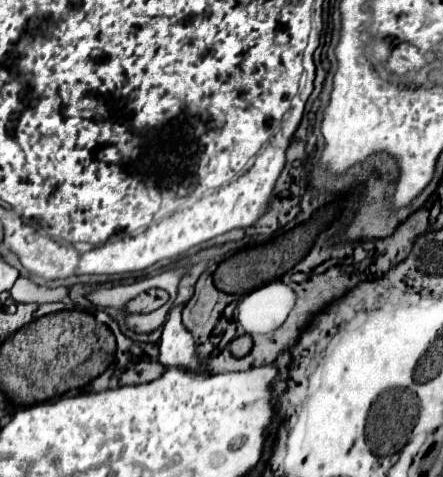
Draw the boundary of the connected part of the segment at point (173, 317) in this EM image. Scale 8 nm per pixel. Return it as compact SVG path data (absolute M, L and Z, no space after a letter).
M174 305L170 311L170 319L164 325L162 339L160 339L160 357L158 361L166 367L190 367L198 369L198 357L194 349L194 339L188 329L182 327L180 315L184 305Z

